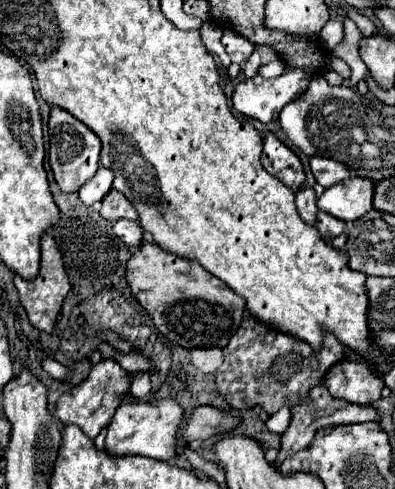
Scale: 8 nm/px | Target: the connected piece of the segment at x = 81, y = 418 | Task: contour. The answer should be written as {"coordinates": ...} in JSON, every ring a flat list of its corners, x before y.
{"coordinates":[[104,359,100,361,98,365,92,367,88,379,84,379,80,385,68,389,66,393,60,395,58,403,56,403,56,409,54,409,54,415,64,423,76,423,80,425,80,429,90,437,90,439,96,439,98,433,110,425,112,417,114,417,114,411,116,407,120,405,120,395,126,393,130,387,130,379,128,379,128,373,114,361,114,359]]}

